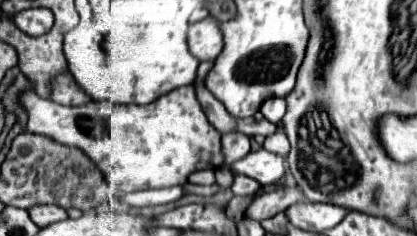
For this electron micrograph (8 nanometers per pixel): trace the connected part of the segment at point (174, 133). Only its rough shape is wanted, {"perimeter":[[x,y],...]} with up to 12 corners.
{"perimeter":[[192,86],[146,106],[20,96],[122,192],[224,164]]}

